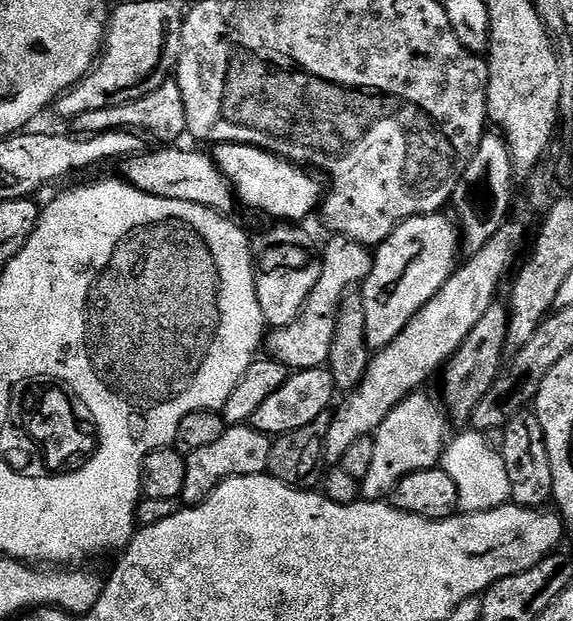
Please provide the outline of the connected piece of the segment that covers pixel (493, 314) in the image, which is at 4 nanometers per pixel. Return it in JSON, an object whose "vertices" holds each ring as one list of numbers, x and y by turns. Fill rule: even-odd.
{"vertices":[[501,300,493,302,491,308,487,308,487,313,476,322,475,328,471,328,467,340,463,340,455,356,451,356,445,363,443,373,440,375,440,378,442,377,440,397,452,421,454,418,457,422,472,423,473,414,479,408,483,396,491,392,491,384,495,384,495,380,502,373,503,363,506,361,505,353,507,353,505,341,508,323,508,305],[501,361,503,361,502,366]]}

